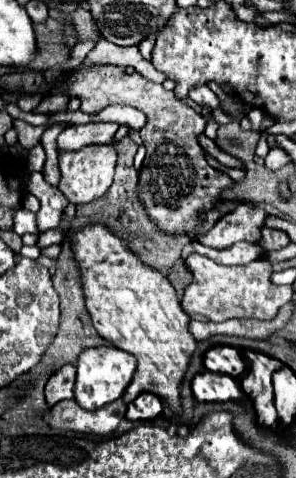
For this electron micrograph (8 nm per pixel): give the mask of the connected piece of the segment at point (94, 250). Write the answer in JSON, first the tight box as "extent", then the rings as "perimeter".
{"extent":[72,223,196,415],"perimeter":[[[100,223],[74,231],[72,251],[82,271],[86,307],[94,329],[102,339],[136,357],[138,367],[122,399],[130,403],[140,393],[150,391],[158,395],[174,415],[182,415],[180,385],[196,351],[196,339],[188,331],[190,317],[182,311],[170,281],[156,269],[146,267],[126,249],[122,239],[114,237],[114,233]]]}

